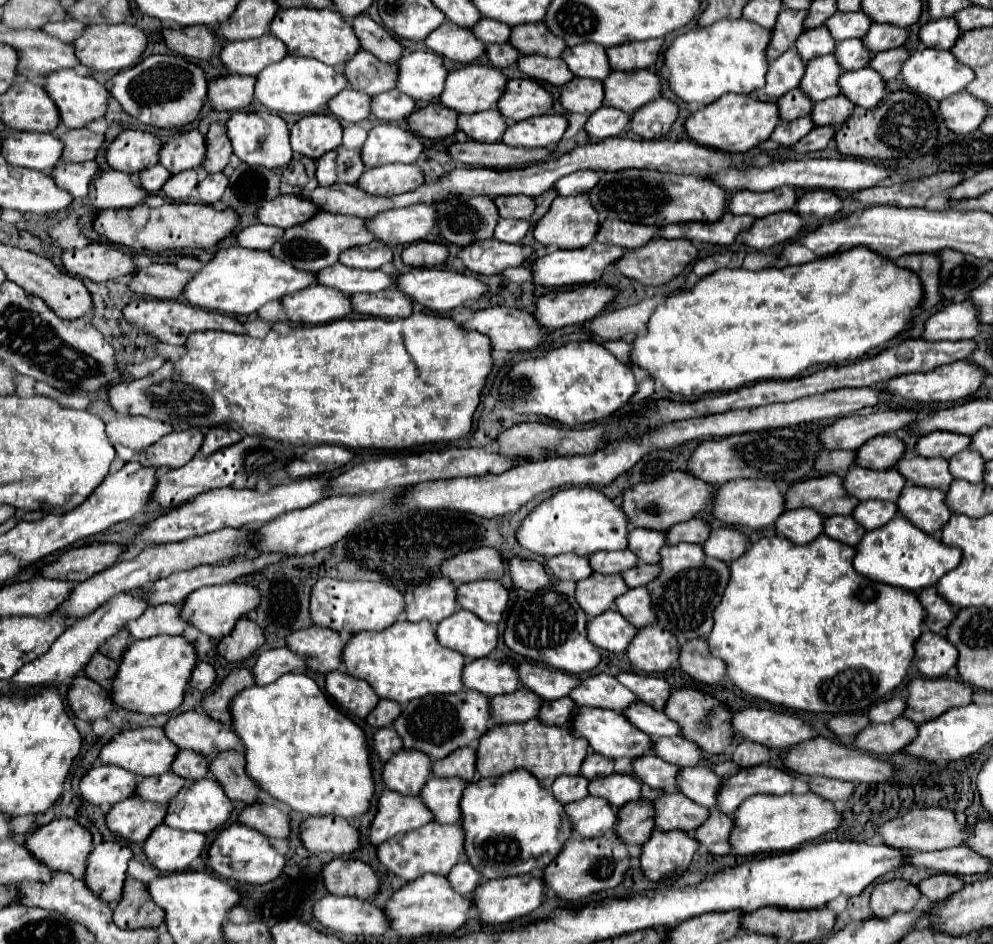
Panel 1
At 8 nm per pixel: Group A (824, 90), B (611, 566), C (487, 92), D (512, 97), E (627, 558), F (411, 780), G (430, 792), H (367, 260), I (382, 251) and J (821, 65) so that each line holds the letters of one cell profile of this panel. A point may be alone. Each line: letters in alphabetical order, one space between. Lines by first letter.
A J
B E
C
D
F
G
H I

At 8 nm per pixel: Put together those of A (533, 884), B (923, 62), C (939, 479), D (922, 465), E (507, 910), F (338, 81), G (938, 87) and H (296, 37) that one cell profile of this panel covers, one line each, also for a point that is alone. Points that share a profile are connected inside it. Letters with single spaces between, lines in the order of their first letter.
A E
B G
C D
F
H

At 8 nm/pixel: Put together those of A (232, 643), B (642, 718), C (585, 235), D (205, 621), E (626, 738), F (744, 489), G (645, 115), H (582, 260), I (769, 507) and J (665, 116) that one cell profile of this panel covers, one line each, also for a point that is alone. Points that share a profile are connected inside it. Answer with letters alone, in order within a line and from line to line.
A
B
C
D
E
F I
G J
H

